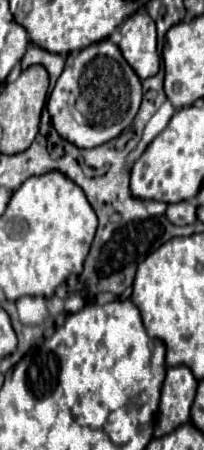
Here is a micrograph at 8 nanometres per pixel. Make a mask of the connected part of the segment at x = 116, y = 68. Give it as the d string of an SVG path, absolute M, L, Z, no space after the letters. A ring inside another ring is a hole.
M102 40L78 52L78 56L74 58L74 64L70 68L64 68L64 72L60 74L48 98L46 108L50 112L52 126L64 140L72 142L78 148L96 148L116 138L122 130L126 130L132 124L140 108L140 100L142 100L140 78L128 66L120 48L112 40ZM86 68L88 68L88 76L86 76ZM80 80L88 80L84 84L94 84L94 102L88 102L88 124L86 126L80 126L70 116L70 110L68 110L70 94L80 94Z

